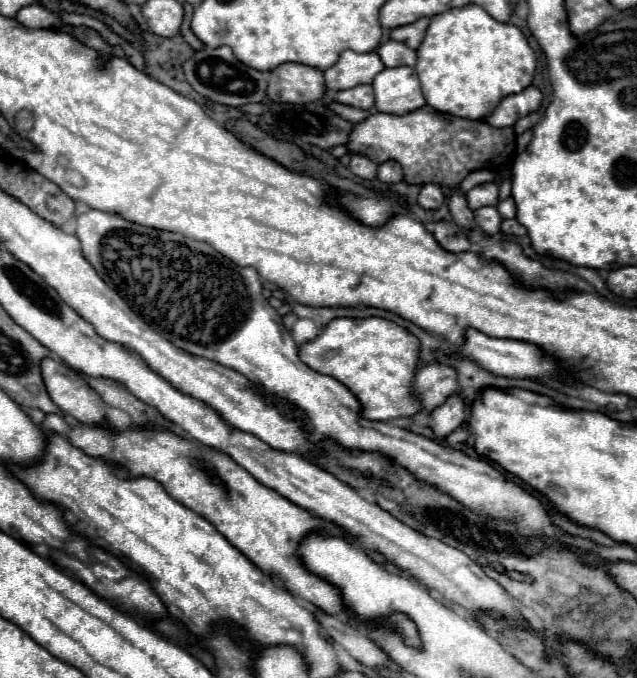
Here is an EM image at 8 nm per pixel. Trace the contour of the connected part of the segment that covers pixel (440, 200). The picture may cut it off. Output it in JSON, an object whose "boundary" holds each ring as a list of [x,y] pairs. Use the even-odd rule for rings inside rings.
{"boundary":[[[424,184],[418,196],[418,204],[426,210],[436,210],[444,204],[444,192],[438,184]]]}

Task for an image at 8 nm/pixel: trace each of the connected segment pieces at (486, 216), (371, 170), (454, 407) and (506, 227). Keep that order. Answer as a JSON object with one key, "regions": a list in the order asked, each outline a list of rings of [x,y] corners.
{"regions":[[[[484,206],[484,208],[478,208],[474,212],[476,228],[484,230],[490,236],[500,232],[500,222],[502,222],[502,218],[500,218],[500,214],[498,214],[498,210],[494,206]]],[[[352,154],[348,168],[362,180],[374,180],[378,174],[378,166],[374,162],[370,162],[366,156],[360,154]]],[[[460,394],[450,396],[444,406],[436,408],[430,414],[432,422],[428,424],[428,428],[432,428],[436,438],[446,438],[450,436],[458,426],[462,426],[462,422],[466,420],[466,406]]],[[[504,220],[502,222],[502,232],[506,236],[526,236],[526,228],[518,220]]]]}

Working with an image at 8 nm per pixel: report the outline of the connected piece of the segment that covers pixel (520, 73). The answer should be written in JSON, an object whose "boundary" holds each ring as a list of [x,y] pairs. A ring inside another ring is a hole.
{"boundary":[[[468,4],[464,8],[452,8],[448,12],[432,16],[432,22],[426,30],[426,38],[418,46],[416,54],[418,54],[416,72],[422,82],[426,102],[438,112],[446,112],[468,120],[482,120],[488,114],[492,114],[498,108],[498,102],[502,102],[502,98],[528,88],[536,72],[536,56],[522,30],[512,24],[502,24],[494,20],[484,8],[476,4]]]}

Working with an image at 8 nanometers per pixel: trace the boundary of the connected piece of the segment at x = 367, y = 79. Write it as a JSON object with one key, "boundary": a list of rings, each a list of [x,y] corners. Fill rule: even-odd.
{"boundary":[[[346,50],[340,54],[340,60],[334,66],[324,70],[324,78],[328,90],[348,90],[358,84],[372,84],[374,76],[382,70],[384,66],[376,52],[358,54]]]}

